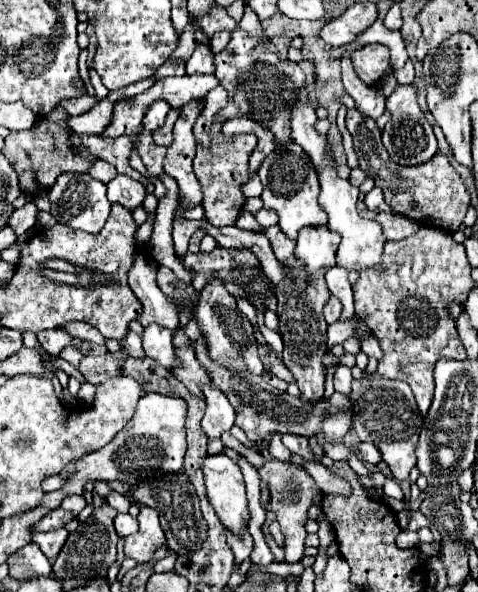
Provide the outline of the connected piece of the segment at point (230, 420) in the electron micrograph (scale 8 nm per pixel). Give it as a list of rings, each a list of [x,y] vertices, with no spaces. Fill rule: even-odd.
[[[204,388],[206,414],[202,418],[202,430],[208,438],[220,438],[222,432],[234,426],[234,408],[230,406],[224,392],[218,388]]]

